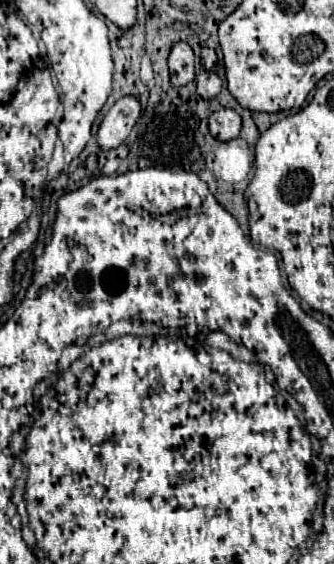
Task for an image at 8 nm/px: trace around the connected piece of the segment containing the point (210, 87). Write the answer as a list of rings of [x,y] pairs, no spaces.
[[[204,69],[196,77],[196,85],[198,85],[198,95],[202,99],[208,99],[208,101],[214,99],[222,89],[220,77],[214,71],[204,71]]]

